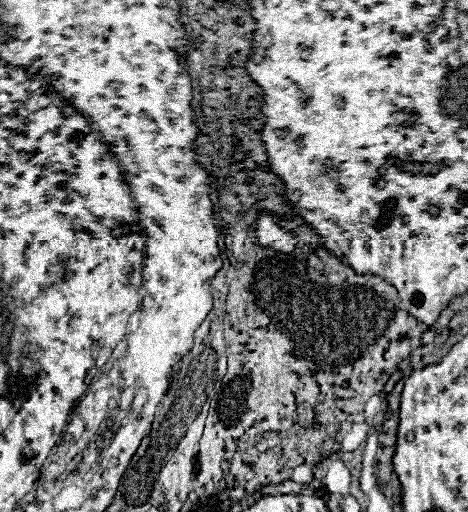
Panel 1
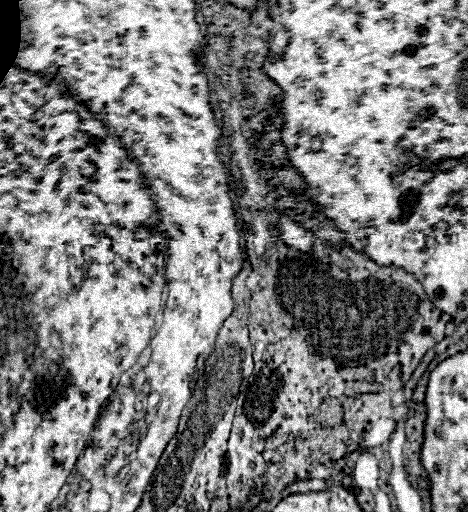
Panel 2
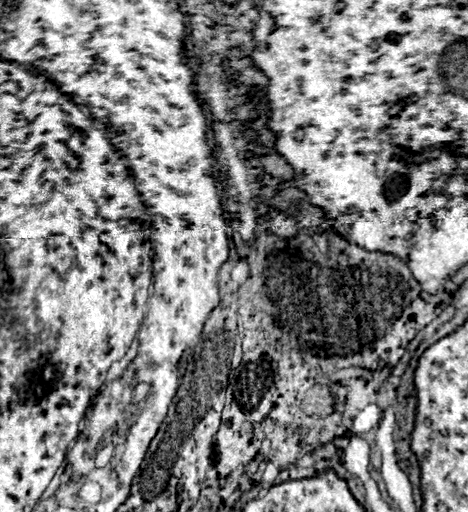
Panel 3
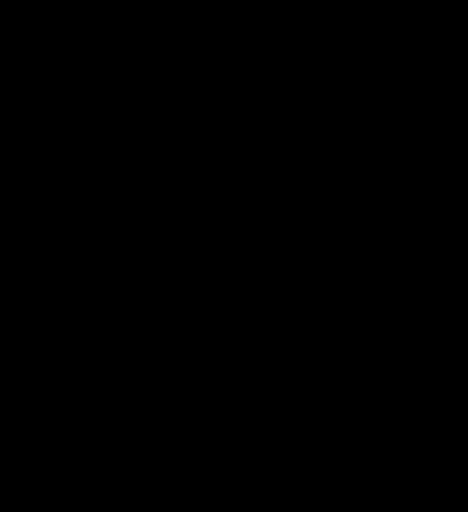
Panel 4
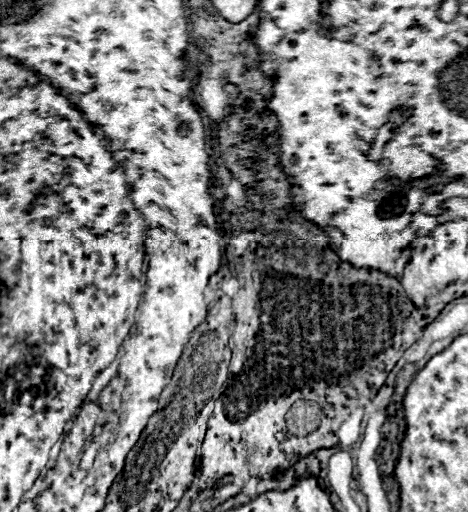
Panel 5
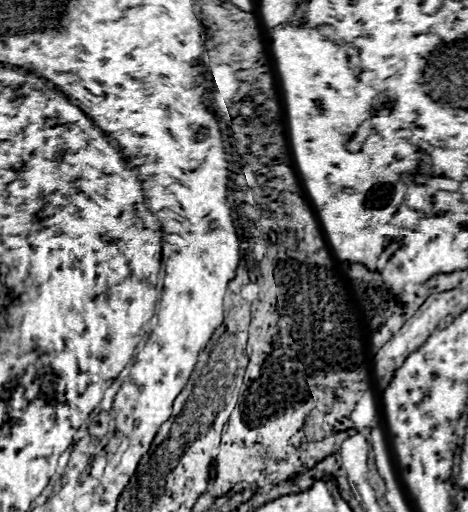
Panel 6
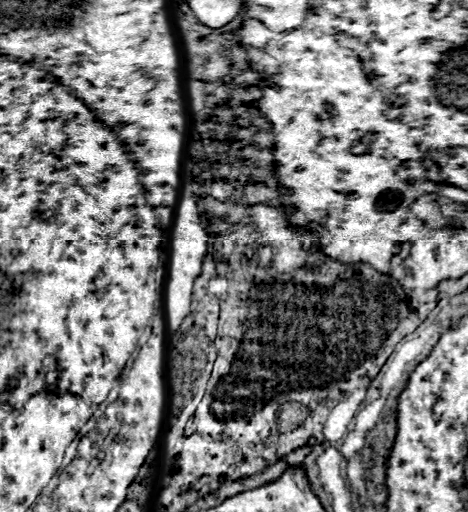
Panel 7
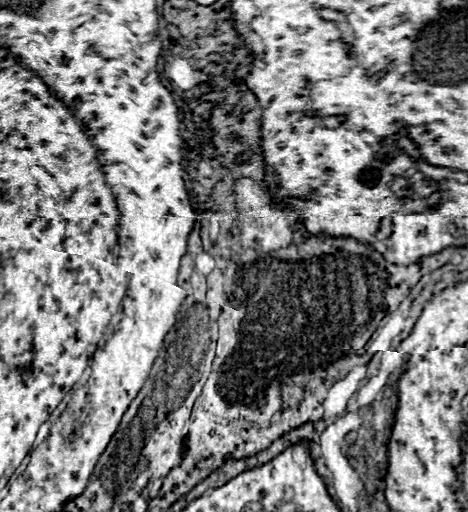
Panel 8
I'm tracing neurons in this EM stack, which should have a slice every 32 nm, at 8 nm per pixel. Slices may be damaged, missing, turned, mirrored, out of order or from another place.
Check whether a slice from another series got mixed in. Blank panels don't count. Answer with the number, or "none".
none

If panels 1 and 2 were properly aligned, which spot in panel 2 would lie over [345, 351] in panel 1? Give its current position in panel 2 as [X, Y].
[369, 346]

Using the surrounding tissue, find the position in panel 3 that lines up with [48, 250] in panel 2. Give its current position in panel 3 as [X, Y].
[34, 243]

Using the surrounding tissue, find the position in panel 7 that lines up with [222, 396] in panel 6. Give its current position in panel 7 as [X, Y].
[188, 390]

